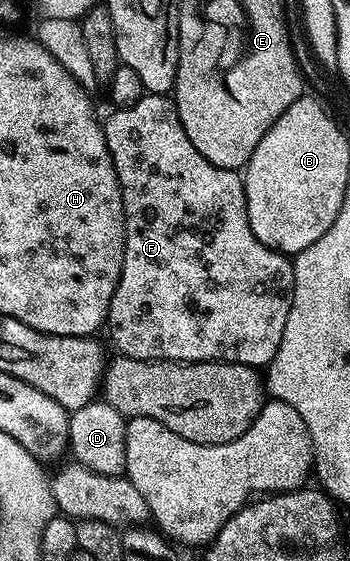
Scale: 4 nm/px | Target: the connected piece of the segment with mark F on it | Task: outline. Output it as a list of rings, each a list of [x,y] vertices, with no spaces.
[[[146,93],[135,104],[130,106],[122,106],[112,111],[114,114],[104,119],[105,139],[107,140],[107,148],[111,152],[111,160],[115,164],[115,172],[117,179],[121,185],[121,199],[123,200],[123,212],[125,213],[125,255],[123,256],[123,272],[119,276],[119,284],[115,288],[115,296],[111,296],[111,304],[109,305],[109,316],[107,319],[107,331],[109,330],[109,338],[117,345],[116,353],[126,358],[166,358],[167,360],[175,360],[176,362],[238,362],[244,366],[252,366],[254,368],[268,367],[269,361],[275,356],[275,352],[279,352],[279,340],[283,340],[283,328],[287,328],[287,312],[291,312],[291,300],[293,299],[293,285],[295,284],[295,276],[293,275],[293,263],[286,255],[281,254],[278,250],[272,250],[270,246],[264,246],[255,236],[255,232],[251,228],[251,220],[247,216],[247,196],[245,195],[245,183],[242,175],[235,170],[227,168],[219,168],[215,164],[211,164],[211,160],[207,160],[195,148],[195,144],[191,144],[191,140],[187,140],[187,132],[183,128],[183,124],[179,120],[179,112],[177,111],[177,103],[172,97],[164,94]]]

